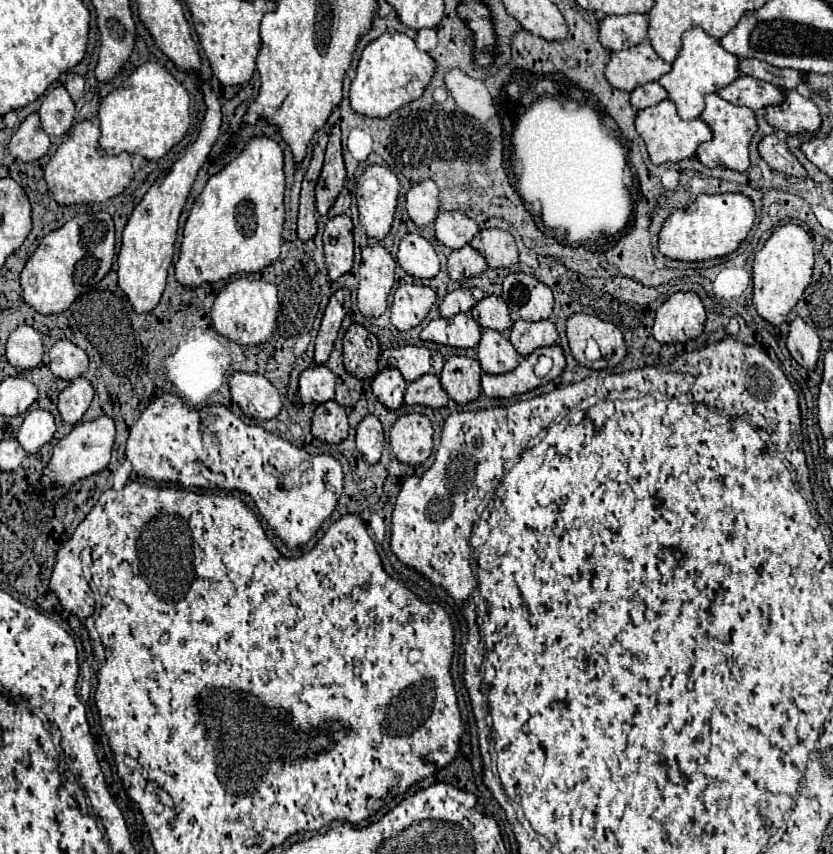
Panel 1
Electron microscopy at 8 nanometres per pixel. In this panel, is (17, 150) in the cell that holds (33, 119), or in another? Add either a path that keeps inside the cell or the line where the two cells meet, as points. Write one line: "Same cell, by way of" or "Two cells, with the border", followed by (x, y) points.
Same cell, by way of (26, 135)

